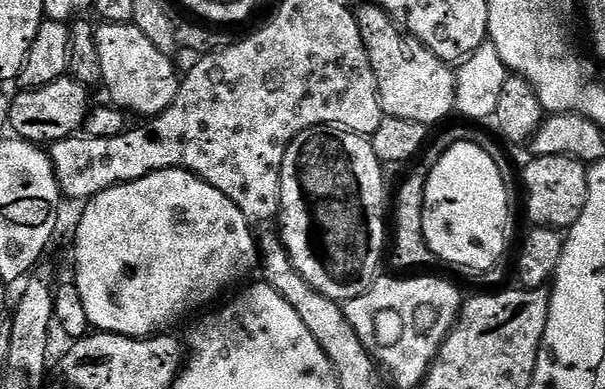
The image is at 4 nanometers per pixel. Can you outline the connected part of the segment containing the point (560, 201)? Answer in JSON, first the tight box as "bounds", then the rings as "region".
{"bounds":[521,155,589,229],"region":[[[538,155],[530,158],[521,183],[525,186],[525,211],[529,214],[533,227],[551,227],[568,229],[579,221],[583,205],[587,205],[587,185],[589,184],[589,167],[578,159],[562,155]]]}

